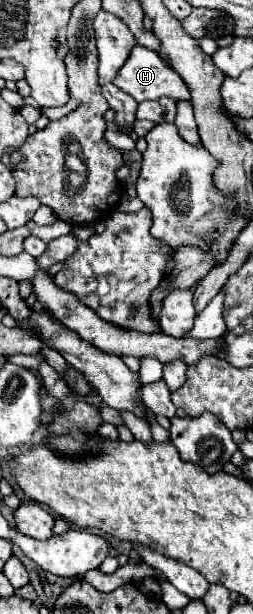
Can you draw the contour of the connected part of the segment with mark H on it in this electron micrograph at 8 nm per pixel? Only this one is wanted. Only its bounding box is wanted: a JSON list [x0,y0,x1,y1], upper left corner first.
[115,46,191,102]

